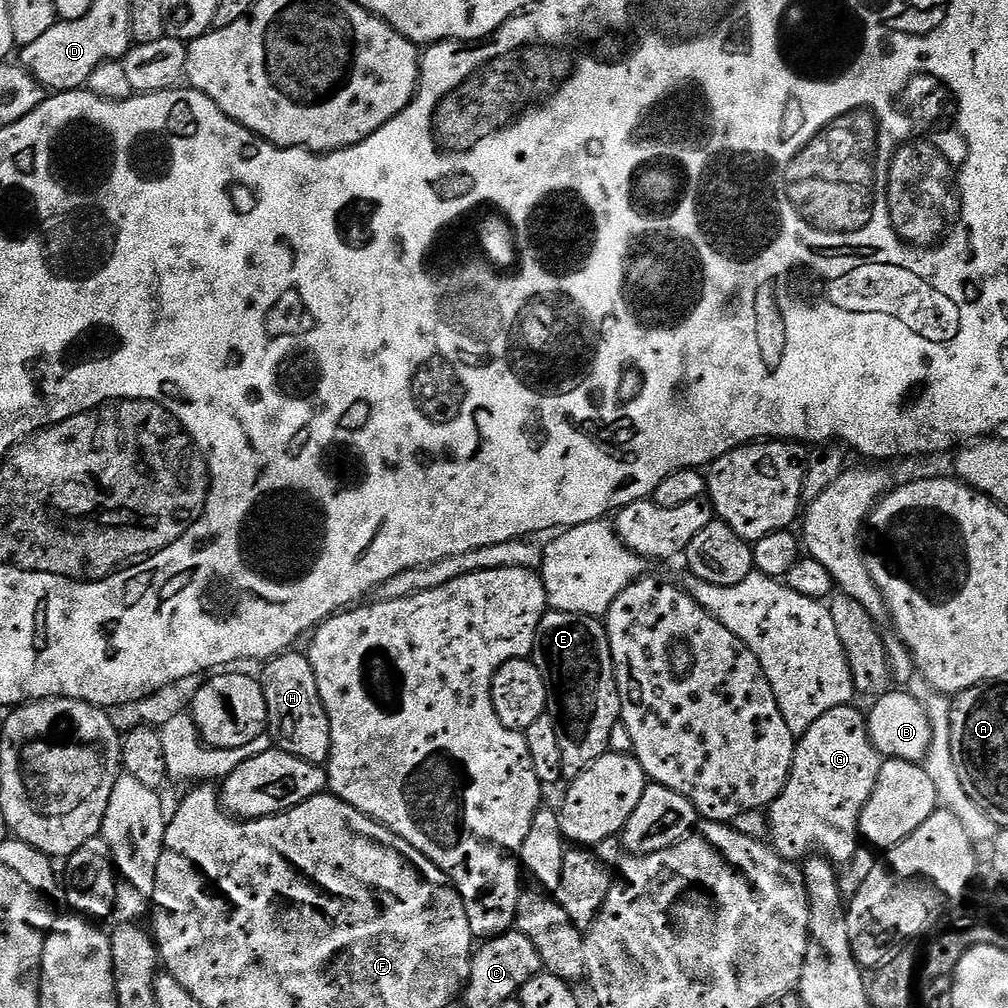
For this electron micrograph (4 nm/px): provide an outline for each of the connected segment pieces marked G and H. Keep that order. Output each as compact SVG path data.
M847 704L834 710L826 710L814 726L799 733L792 759L792 769L786 786L778 799L767 809L770 843L777 854L786 861L800 862L805 858L820 853L828 857L837 866L851 864L856 849L861 847L860 819L870 794L878 782L882 757L874 746L868 733L868 718L856 706Z
M289 650L273 656L263 665L262 683L266 694L266 710L268 711L267 735L271 736L273 745L286 754L294 754L311 764L327 765L330 754L330 722L326 710L318 694L318 682L314 678L314 670L310 666L307 655L303 651Z

